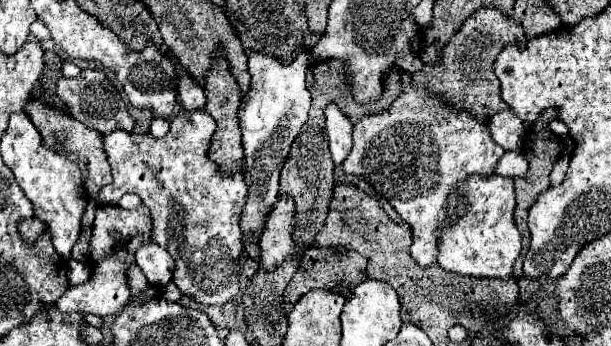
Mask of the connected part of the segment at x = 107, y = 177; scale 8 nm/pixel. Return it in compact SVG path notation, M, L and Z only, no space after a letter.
M28 100L24 104L24 110L26 114L30 116L30 120L34 122L34 126L38 128L40 136L42 136L42 144L52 150L52 152L68 152L68 154L74 154L78 156L86 166L88 166L88 180L86 180L86 192L90 198L94 198L98 194L98 188L106 186L112 182L112 172L110 172L110 164L106 160L106 152L102 150L102 136L86 126L82 126L78 120L74 120L70 114L66 112L60 112L40 100Z

